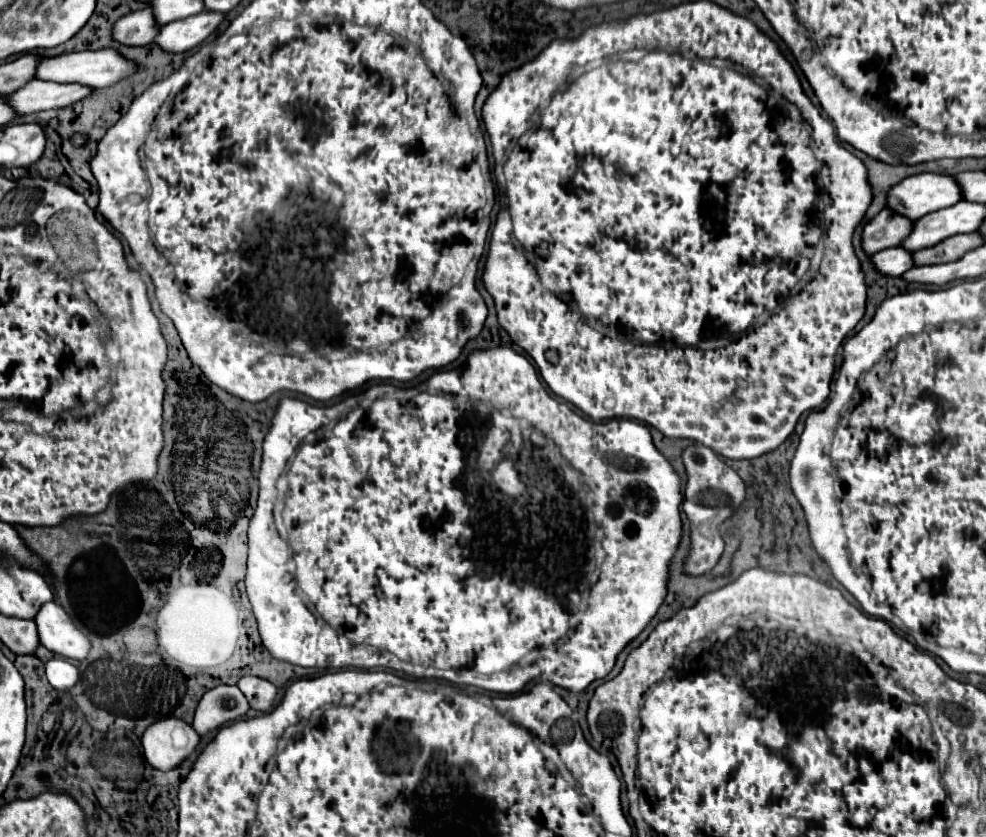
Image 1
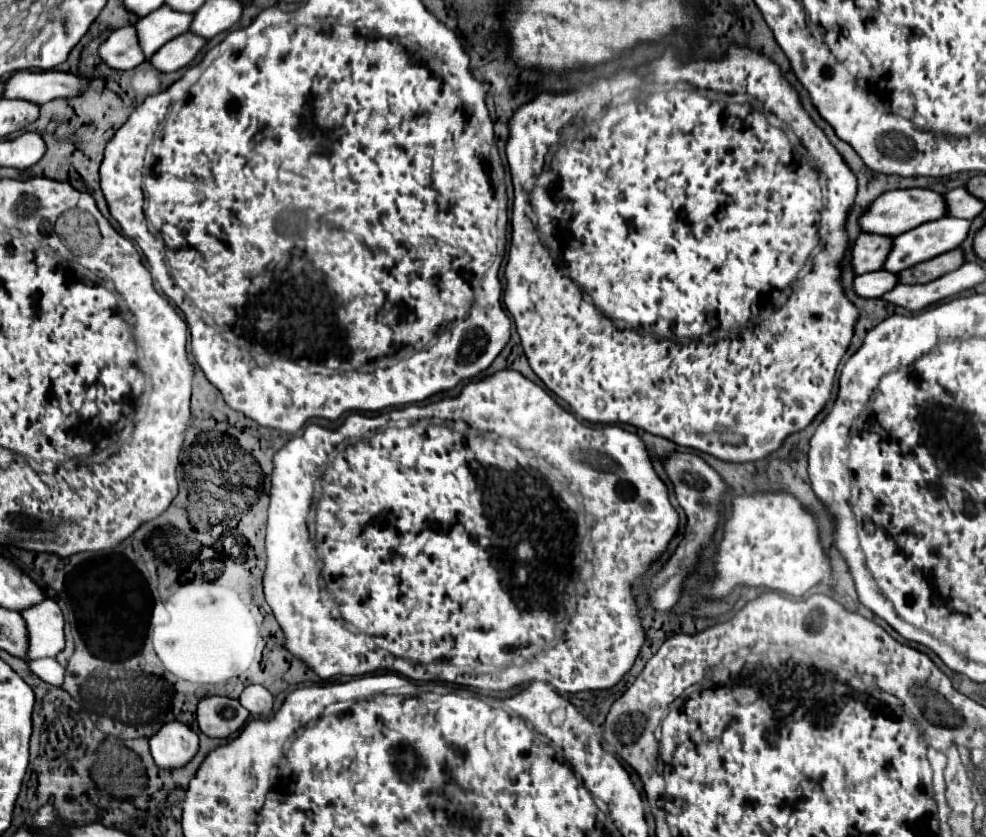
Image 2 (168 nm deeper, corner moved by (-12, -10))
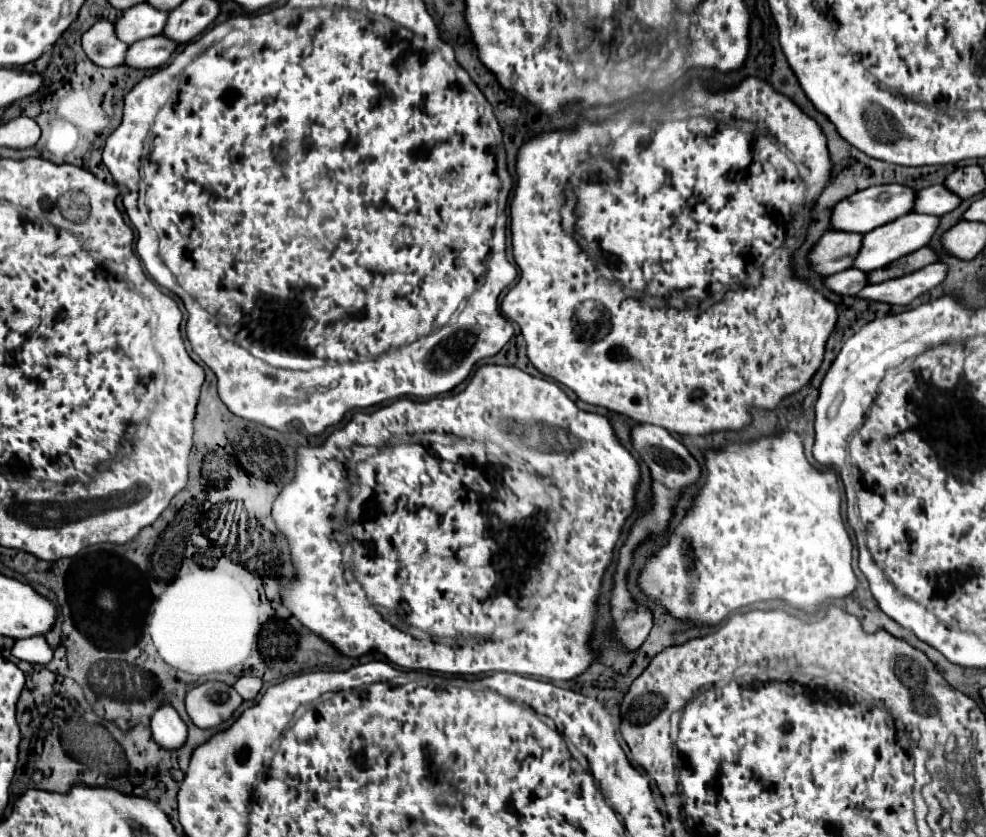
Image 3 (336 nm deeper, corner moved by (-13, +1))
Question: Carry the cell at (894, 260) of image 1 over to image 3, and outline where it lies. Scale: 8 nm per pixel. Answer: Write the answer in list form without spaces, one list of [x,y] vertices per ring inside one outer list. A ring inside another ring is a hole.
[[[849,268],[849,270],[843,270],[839,274],[827,276],[825,284],[837,294],[855,296],[857,292],[861,292],[869,284],[869,274],[859,270],[859,268]]]

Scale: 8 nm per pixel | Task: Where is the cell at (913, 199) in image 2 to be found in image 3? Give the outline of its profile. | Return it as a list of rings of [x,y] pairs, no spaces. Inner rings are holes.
[[[885,184],[885,186],[871,186],[863,192],[855,192],[855,196],[849,196],[847,200],[841,200],[835,206],[835,214],[831,218],[831,228],[833,230],[845,230],[845,232],[859,232],[867,234],[883,224],[889,224],[897,220],[899,216],[911,214],[915,208],[915,198],[917,190],[903,186],[903,184]],[[887,194],[887,200],[881,200],[881,196]]]

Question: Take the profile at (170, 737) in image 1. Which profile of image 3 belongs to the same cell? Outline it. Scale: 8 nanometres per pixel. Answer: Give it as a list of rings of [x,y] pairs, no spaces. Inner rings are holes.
[[[163,704],[151,716],[151,732],[155,742],[165,750],[177,750],[187,742],[187,724],[171,704]]]

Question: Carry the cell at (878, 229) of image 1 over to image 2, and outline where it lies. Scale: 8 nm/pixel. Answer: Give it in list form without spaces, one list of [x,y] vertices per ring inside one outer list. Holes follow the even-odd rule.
[[[858,235],[852,247],[852,269],[854,275],[878,271],[890,253],[892,239],[882,237],[882,235]]]

